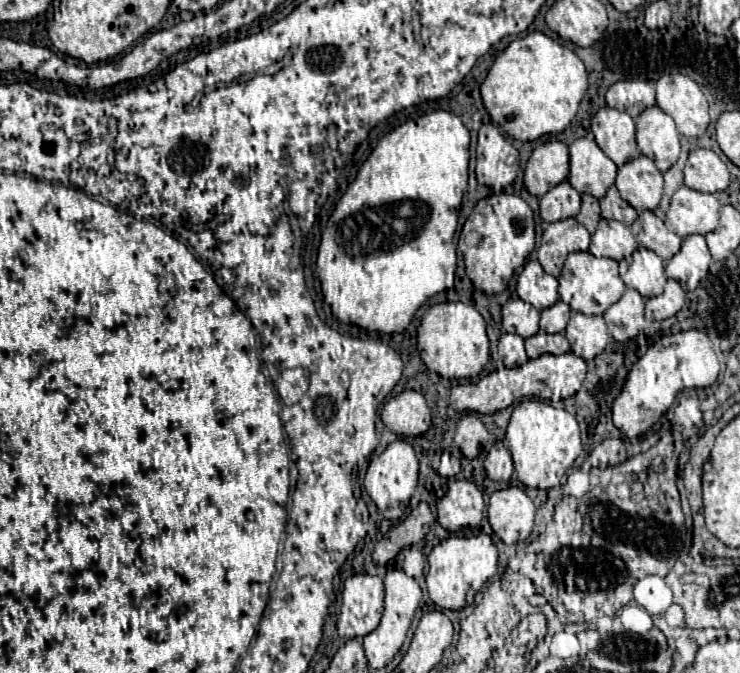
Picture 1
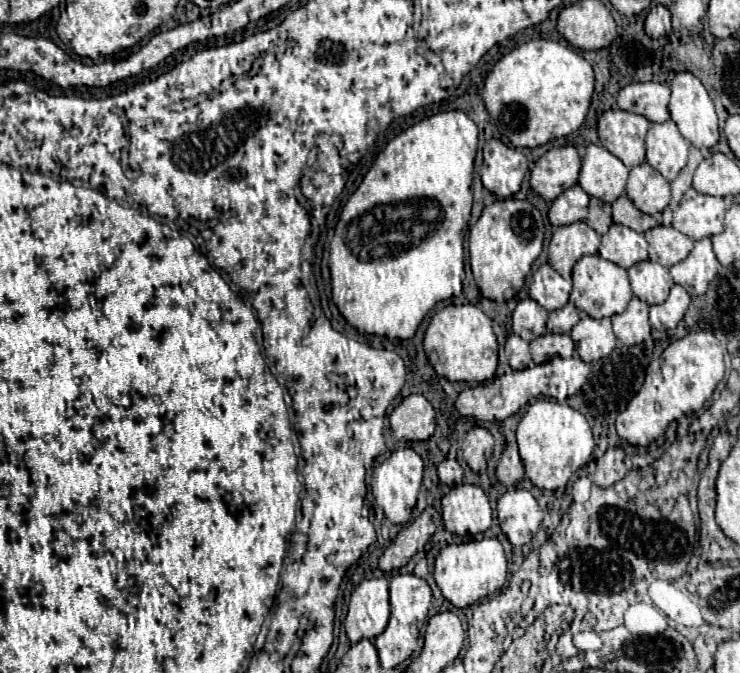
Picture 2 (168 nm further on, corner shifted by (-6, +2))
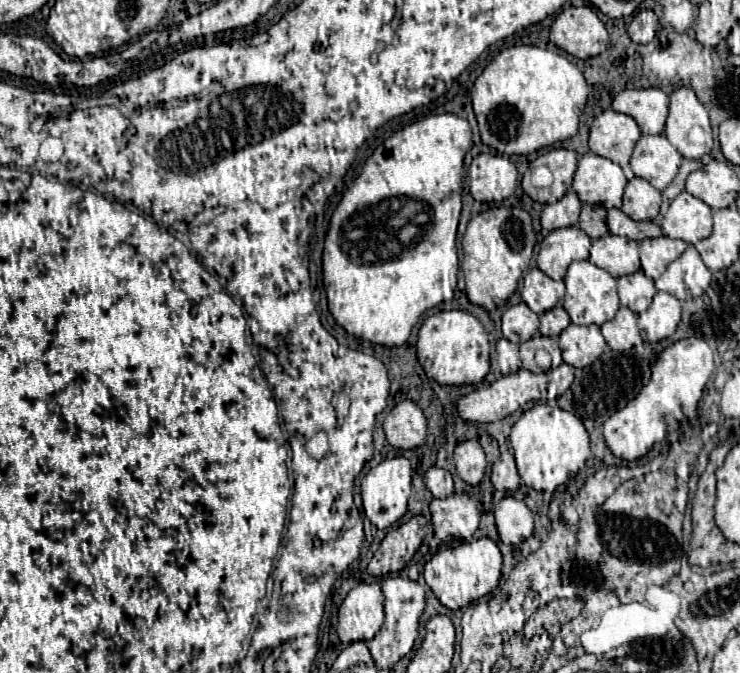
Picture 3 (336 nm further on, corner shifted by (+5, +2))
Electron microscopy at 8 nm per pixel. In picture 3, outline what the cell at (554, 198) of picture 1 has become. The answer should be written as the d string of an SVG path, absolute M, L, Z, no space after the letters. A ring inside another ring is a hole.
M569 190L561 200L543 208L541 226L549 232L567 228L567 226L577 226L579 210L581 210L581 200L577 198L577 194L573 190Z

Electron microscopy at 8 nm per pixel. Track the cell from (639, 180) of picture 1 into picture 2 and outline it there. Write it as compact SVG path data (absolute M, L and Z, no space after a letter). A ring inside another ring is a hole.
M640 164L630 170L628 198L644 214L658 214L670 202L670 184L650 164Z

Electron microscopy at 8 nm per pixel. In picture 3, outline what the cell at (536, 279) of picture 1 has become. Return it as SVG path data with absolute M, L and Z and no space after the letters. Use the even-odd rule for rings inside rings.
M533 268L525 274L521 300L535 312L543 314L545 310L553 308L565 294L565 284L551 280L539 268Z

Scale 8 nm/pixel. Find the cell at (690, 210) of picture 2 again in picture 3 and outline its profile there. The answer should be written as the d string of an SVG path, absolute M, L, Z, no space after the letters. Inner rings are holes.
M681 192L671 202L661 230L669 238L695 244L711 234L711 208L689 192Z

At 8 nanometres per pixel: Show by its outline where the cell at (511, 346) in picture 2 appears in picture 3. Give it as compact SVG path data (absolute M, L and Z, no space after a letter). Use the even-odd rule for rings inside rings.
M501 338L497 342L497 362L501 368L501 374L513 374L521 368L521 358L519 358L519 346Z

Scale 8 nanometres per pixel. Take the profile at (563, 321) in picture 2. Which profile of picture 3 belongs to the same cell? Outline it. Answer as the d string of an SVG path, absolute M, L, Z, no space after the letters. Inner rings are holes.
M557 304L555 308L543 312L539 318L541 318L541 328L539 328L539 332L541 332L543 336L559 336L559 334L569 326L569 322L571 322L571 318L569 318L569 314L565 312L563 304Z

